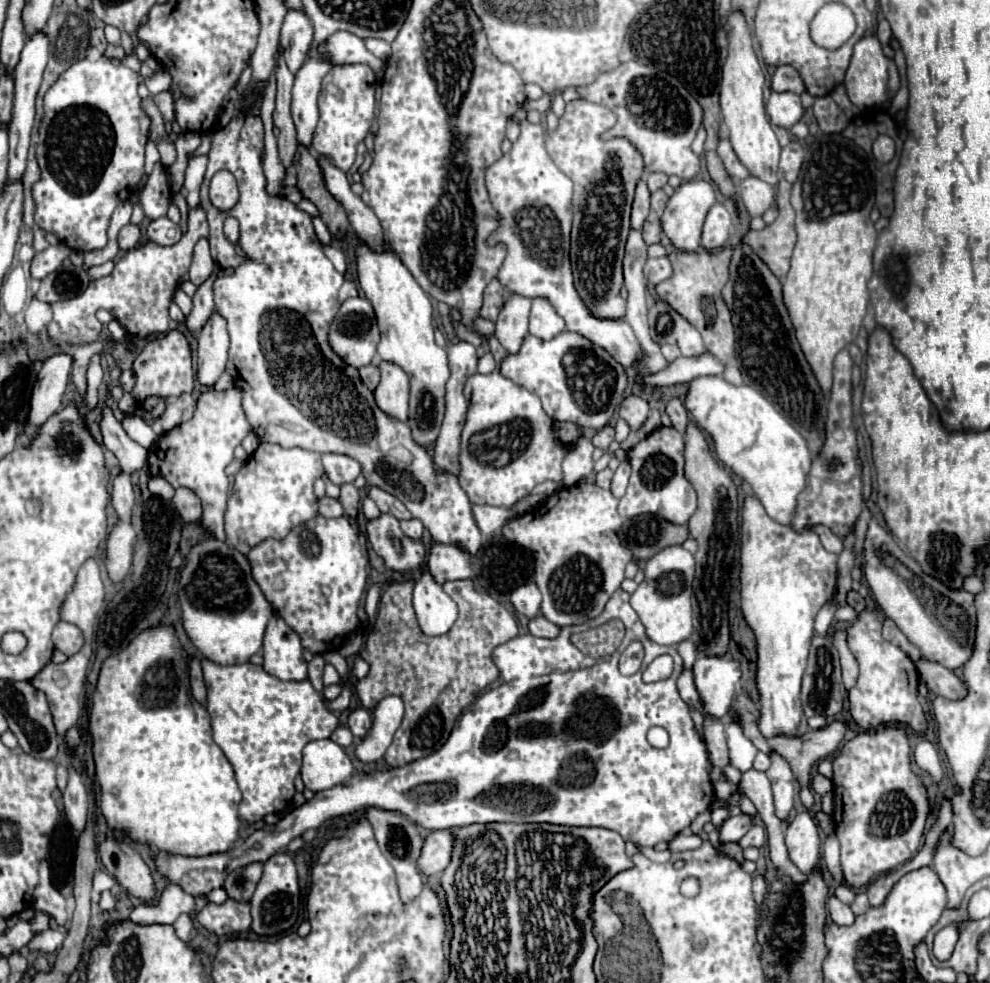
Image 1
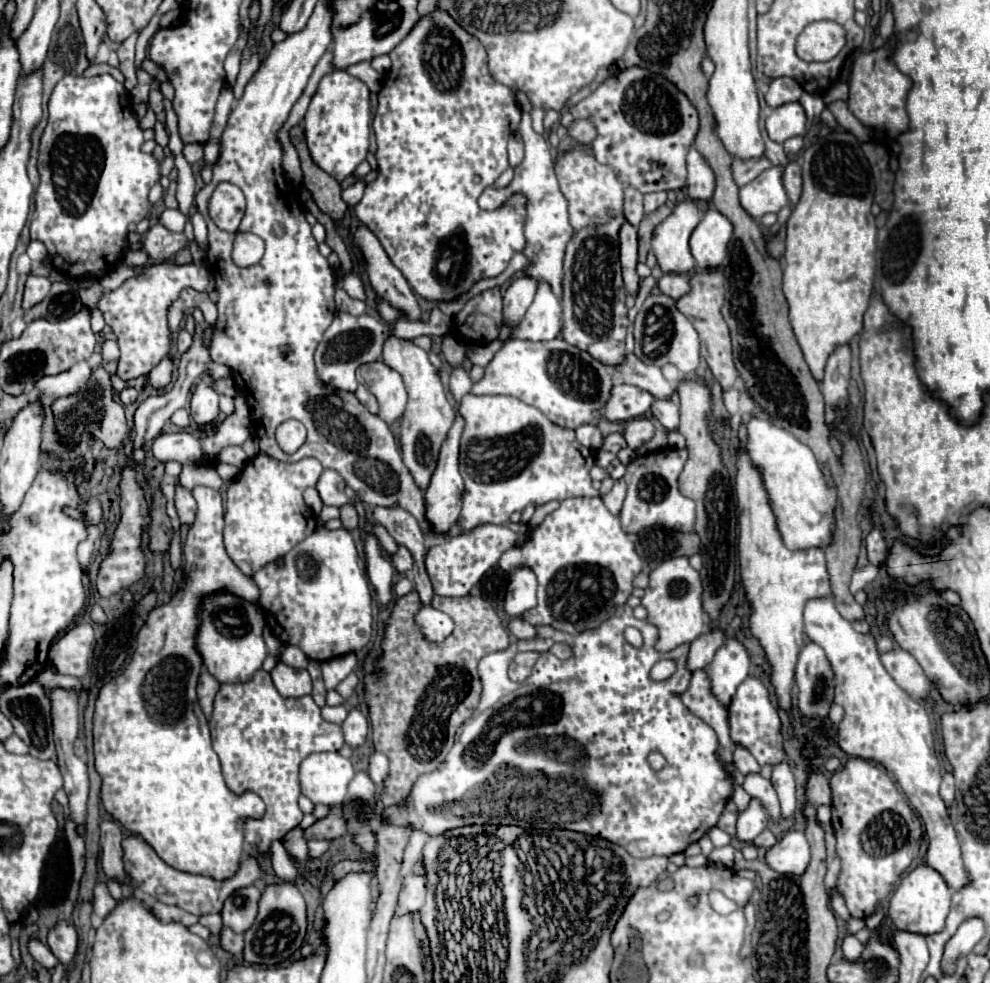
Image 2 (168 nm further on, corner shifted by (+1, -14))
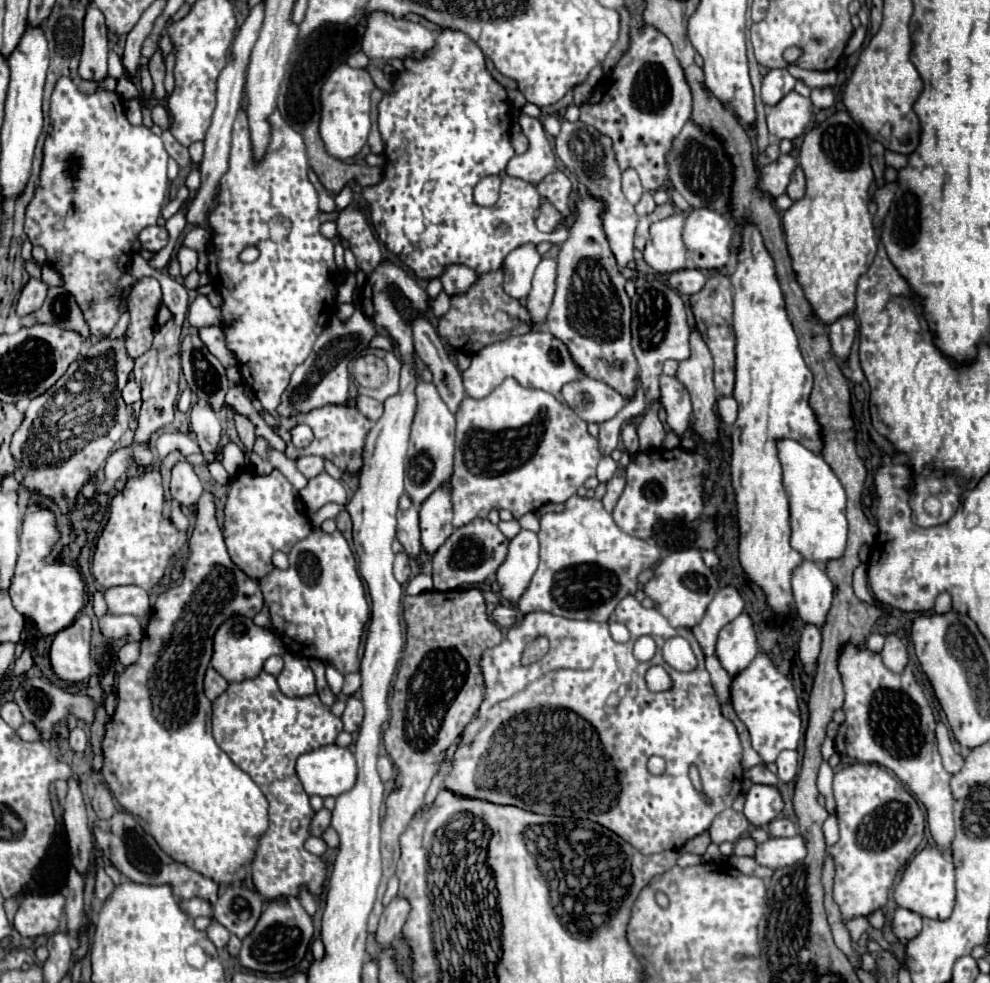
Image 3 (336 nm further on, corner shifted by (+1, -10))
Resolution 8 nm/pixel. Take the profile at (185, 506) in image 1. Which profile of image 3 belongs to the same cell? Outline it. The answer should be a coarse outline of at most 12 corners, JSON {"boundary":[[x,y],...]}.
{"boundary":[[184,456],[172,468],[170,492],[182,506],[196,506],[200,478]]}

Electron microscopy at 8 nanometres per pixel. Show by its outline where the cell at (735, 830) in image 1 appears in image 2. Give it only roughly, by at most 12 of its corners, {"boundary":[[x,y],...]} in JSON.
{"boundary":[[756,798],[738,814],[736,840],[752,842],[768,824]]}

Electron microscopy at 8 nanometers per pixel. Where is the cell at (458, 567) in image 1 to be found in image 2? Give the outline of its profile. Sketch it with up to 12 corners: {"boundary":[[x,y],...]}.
{"boundary":[[478,526],[426,554],[438,596],[466,596],[504,550],[508,526]]}

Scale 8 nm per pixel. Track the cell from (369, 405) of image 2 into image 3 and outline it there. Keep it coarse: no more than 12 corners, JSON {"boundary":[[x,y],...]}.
{"boundary":[[358,396],[358,408],[370,422],[382,416],[382,404]]}

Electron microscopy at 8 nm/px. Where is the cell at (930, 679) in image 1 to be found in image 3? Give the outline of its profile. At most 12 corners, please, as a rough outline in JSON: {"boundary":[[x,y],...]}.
{"boundary":[[896,634],[886,636],[880,652],[892,672],[908,664],[906,646]]}

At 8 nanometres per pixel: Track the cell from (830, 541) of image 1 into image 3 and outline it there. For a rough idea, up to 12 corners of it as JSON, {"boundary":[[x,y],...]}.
{"boundary":[[796,440],[778,456],[790,544],[830,562],[846,548],[846,494]]}

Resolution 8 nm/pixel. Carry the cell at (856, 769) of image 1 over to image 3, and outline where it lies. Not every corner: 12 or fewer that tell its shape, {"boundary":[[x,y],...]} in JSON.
{"boundary":[[878,764],[834,774],[834,902],[888,902],[924,814]]}

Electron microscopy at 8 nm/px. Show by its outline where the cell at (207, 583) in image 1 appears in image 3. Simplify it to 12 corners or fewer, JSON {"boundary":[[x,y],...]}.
{"boundary":[[232,616],[214,638],[212,666],[228,682],[256,678],[282,642]]}

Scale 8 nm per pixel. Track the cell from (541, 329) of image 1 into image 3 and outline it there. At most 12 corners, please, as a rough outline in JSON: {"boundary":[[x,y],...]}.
{"boundary":[[542,258],[526,308],[542,326],[556,288],[556,260]]}

